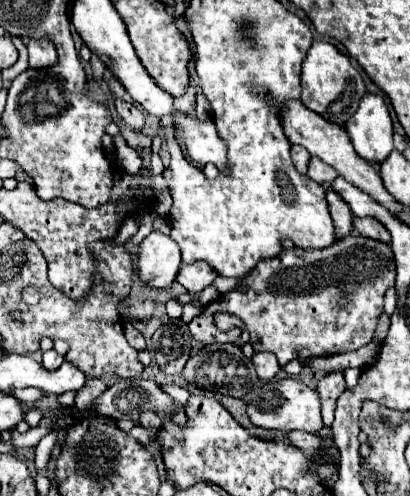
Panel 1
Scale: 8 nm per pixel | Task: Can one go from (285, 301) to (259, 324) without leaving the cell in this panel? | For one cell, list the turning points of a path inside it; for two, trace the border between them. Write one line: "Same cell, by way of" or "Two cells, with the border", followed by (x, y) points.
Same cell, by way of (274, 312)

